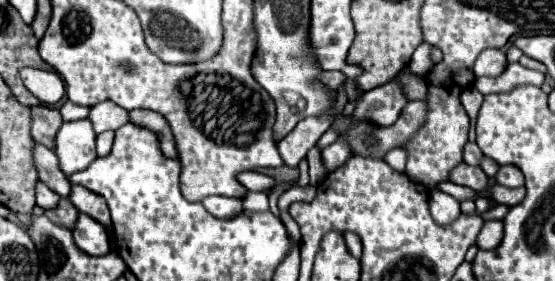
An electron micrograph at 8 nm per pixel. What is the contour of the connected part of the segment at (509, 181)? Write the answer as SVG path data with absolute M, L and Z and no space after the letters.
M502 166L500 172L496 174L496 180L498 180L498 184L502 184L506 188L520 188L520 186L524 186L524 174L516 166Z

